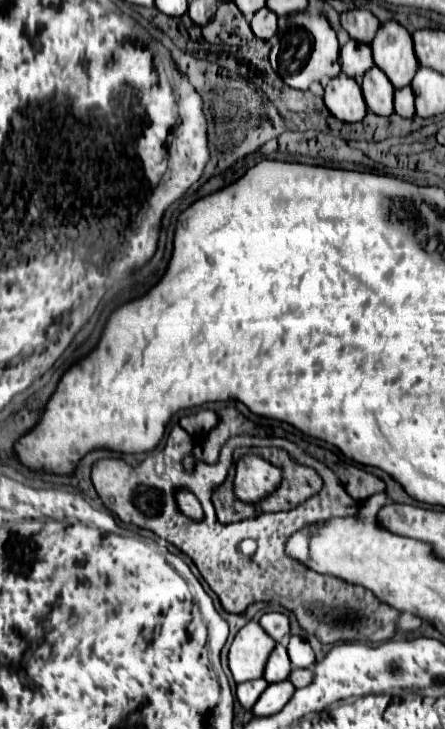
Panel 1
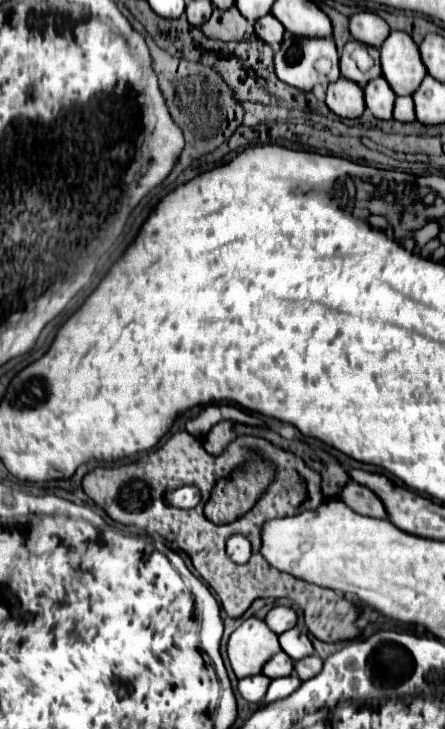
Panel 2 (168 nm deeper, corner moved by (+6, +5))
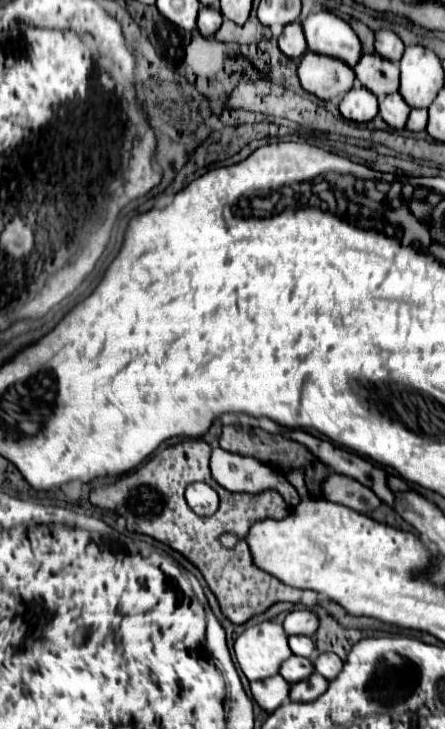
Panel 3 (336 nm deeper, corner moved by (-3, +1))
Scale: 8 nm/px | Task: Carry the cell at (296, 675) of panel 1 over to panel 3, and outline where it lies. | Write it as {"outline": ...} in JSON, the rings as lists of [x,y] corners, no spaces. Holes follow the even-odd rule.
{"outline":[[[323,652],[323,654],[319,654],[319,658],[313,662],[313,666],[315,666],[315,672],[319,672],[321,676],[325,676],[327,680],[333,680],[333,678],[337,678],[337,674],[341,672],[343,660],[341,660],[335,652]]]}

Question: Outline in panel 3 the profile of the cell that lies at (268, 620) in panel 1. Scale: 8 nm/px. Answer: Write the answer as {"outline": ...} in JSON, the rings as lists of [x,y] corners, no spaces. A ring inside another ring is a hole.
{"outline":[[[295,610],[289,612],[285,622],[283,622],[285,632],[291,634],[303,634],[303,636],[313,636],[319,628],[319,618],[311,610]]]}

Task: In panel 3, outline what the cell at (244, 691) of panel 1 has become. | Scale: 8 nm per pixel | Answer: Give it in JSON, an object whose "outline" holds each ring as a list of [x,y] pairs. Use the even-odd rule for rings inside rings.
{"outline":[[[275,674],[273,678],[261,680],[261,682],[253,682],[251,684],[251,694],[255,698],[255,702],[267,710],[273,712],[275,708],[279,708],[287,698],[289,698],[289,688],[291,684],[283,680],[283,676]]]}

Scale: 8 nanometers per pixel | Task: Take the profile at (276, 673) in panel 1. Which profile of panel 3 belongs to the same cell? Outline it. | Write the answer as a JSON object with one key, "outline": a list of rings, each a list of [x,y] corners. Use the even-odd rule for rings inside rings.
{"outline":[[[291,656],[287,658],[283,664],[281,664],[281,676],[289,682],[289,684],[295,684],[295,682],[301,682],[305,678],[309,678],[313,674],[313,662],[309,658],[303,658],[303,656]]]}

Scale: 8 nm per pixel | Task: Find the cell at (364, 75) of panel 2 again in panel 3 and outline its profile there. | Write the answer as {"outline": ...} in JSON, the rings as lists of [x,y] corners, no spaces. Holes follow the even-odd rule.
{"outline":[[[363,54],[353,70],[359,82],[377,98],[399,90],[399,66],[377,54]]]}

